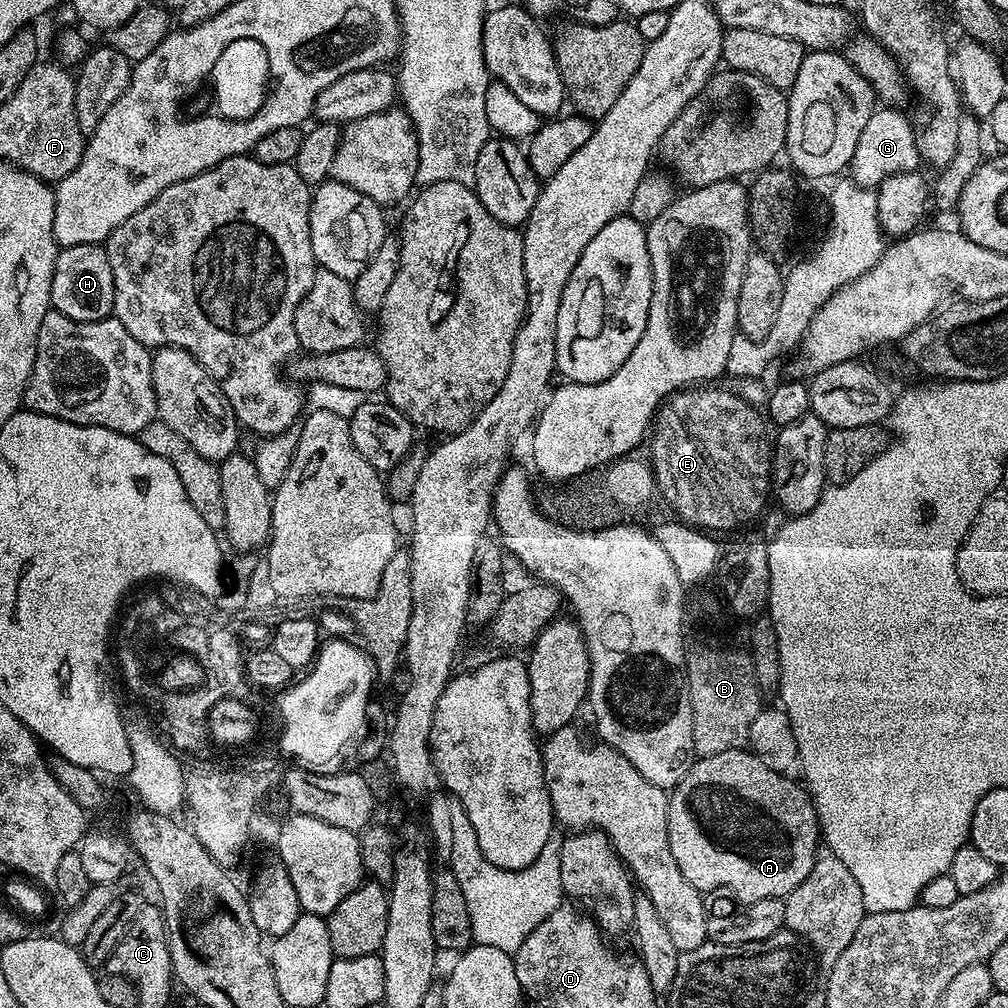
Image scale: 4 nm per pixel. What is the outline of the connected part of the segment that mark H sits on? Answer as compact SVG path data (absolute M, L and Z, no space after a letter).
M98 244L60 248L54 262L51 307L66 314L66 318L90 322L109 319L113 315L113 306L114 274L110 270L107 251Z

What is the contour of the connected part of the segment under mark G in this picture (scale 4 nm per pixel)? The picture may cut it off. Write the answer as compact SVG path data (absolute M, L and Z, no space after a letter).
M880 106L870 114L862 134L858 137L858 146L854 146L854 158L850 165L850 176L863 188L875 189L883 180L894 174L915 172L922 161L916 145L916 128L900 113L896 106Z

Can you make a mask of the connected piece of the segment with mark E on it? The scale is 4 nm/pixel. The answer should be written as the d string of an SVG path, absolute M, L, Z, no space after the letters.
M706 384L706 392L699 392L696 386L683 389L677 393L673 393L661 406L657 409L657 413L653 419L650 430L650 440L652 436L652 444L650 446L650 465L654 471L655 487L657 493L666 500L667 504L672 508L675 516L679 521L702 530L715 532L714 530L732 530L738 526L742 526L752 521L762 510L766 498L769 499L771 491L771 471L772 471L772 454L766 454L766 442L762 438L762 428L758 418L740 402L734 400L734 404L740 404L738 408L728 408L720 402L722 398L718 398L718 392L708 392L708 384Z

